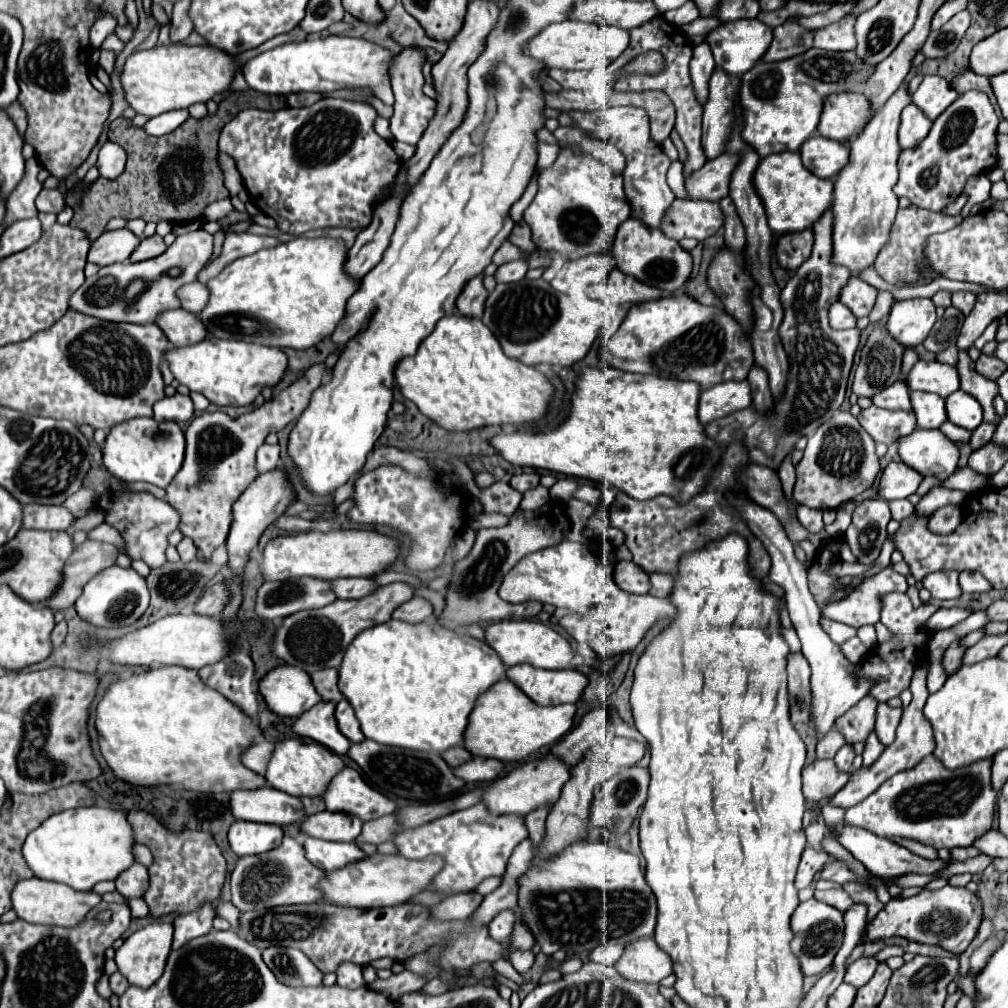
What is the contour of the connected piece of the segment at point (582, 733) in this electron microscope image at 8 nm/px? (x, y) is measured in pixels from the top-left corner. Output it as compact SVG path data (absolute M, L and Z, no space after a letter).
M593 709L573 731L569 731L557 745L553 745L551 751L565 759L569 765L575 765L583 757L583 753L595 745L597 731L599 727L605 727L609 723L609 717L611 715L607 709Z

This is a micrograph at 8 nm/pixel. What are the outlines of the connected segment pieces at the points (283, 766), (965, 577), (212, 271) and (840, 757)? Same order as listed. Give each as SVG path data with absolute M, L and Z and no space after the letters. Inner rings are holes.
M287 739L287 741L281 741L277 743L273 755L271 755L271 761L269 761L269 767L267 767L267 783L279 791L285 791L293 797L321 797L331 779L345 767L343 759L329 751L327 747L319 745L319 743L301 743L297 739Z
M963 571L959 577L959 585L961 585L963 593L969 593L969 595L993 589L993 585L981 573L975 573L975 571Z
M229 233L225 237L225 243L223 243L223 251L221 255L203 269L205 277L207 279L199 279L201 283L207 283L209 279L213 279L215 275L219 275L223 271L225 265L233 263L235 259L239 257L245 257L245 255L253 255L257 253L259 249L263 247L275 247L279 241L275 237L267 237L267 235L253 235L253 233Z
M845 743L839 753L835 755L835 763L839 765L839 769L843 771L851 771L851 763L855 759L855 751L853 751L853 745L851 743Z

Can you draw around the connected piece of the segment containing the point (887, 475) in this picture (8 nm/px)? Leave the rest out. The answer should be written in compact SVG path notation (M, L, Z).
M889 463L879 477L879 495L887 501L903 499L917 491L923 475L905 463Z

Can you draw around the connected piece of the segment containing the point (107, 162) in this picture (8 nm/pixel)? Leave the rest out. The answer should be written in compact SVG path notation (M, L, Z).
M107 141L99 151L99 159L97 159L99 175L107 179L115 179L123 173L123 165L125 165L125 151L119 145Z

